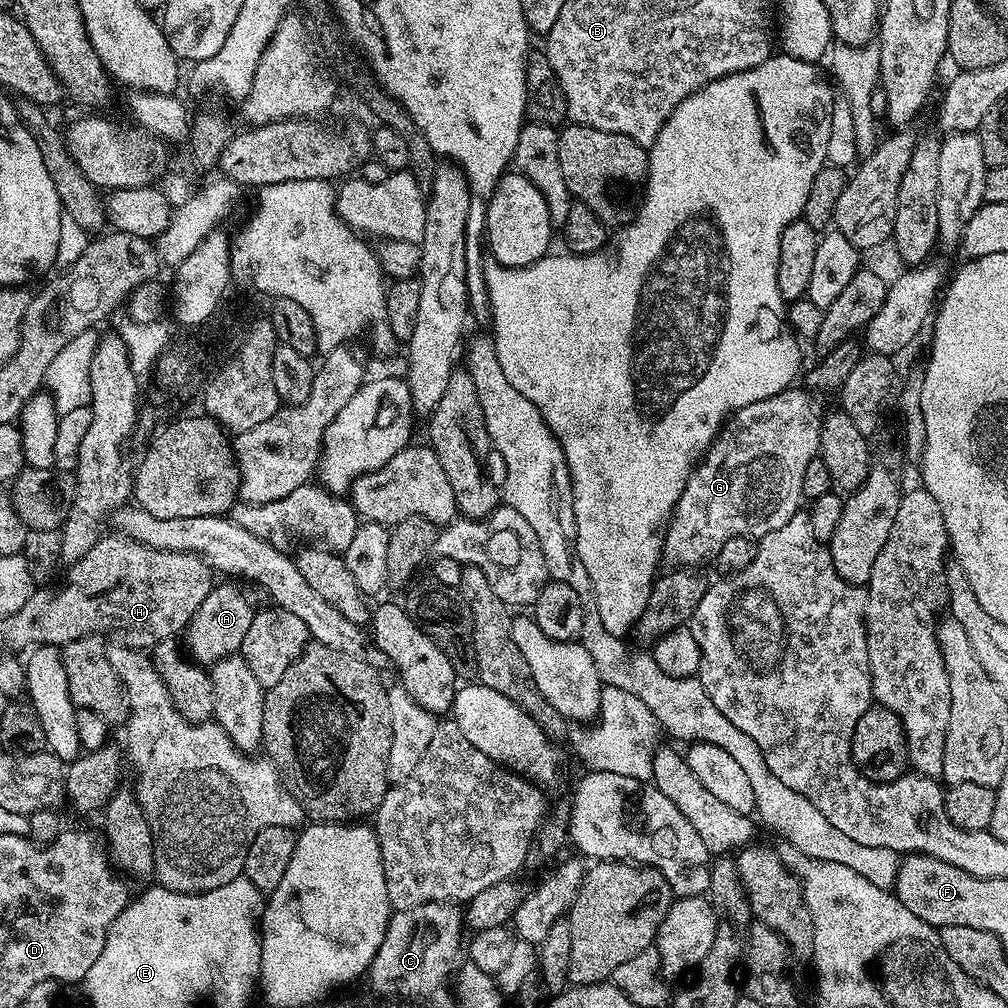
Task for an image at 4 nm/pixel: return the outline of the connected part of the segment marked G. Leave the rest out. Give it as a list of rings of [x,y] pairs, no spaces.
[[[800,386],[784,391],[750,406],[742,406],[724,421],[719,434],[708,451],[693,468],[676,508],[662,532],[662,560],[672,568],[695,569],[708,559],[719,557],[722,546],[735,536],[759,538],[786,526],[790,518],[801,511],[800,500],[805,499],[806,466],[817,459],[820,451],[821,413],[816,413],[813,393]]]

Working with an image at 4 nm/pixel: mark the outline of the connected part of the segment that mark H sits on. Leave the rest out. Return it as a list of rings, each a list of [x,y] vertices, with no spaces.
[[[101,535],[95,546],[69,567],[72,569],[68,572],[68,581],[57,592],[51,592],[53,589],[48,586],[37,587],[22,610],[3,621],[4,636],[12,647],[9,649],[31,650],[41,644],[63,646],[83,636],[113,632],[116,635],[113,637],[127,648],[151,650],[158,642],[179,637],[183,633],[190,618],[194,618],[198,606],[206,602],[206,596],[214,586],[214,573],[204,557],[189,552],[152,549],[134,537],[113,535]]]

